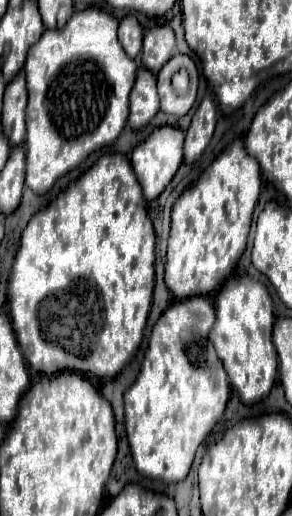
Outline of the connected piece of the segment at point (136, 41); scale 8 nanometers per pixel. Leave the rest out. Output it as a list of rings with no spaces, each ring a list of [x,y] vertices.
[[[126,16],[120,20],[120,28],[118,28],[118,40],[122,44],[122,48],[126,50],[126,54],[130,58],[136,58],[142,50],[142,36],[144,30],[140,26],[140,22],[134,16]]]

